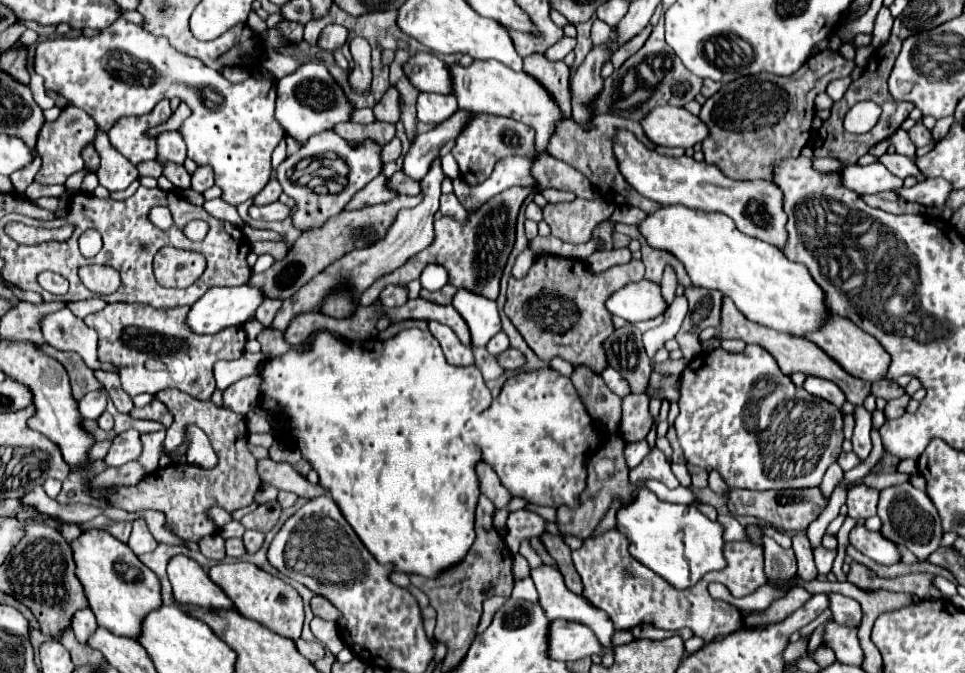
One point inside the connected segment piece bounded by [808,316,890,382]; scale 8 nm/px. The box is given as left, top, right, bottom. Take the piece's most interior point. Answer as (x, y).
(857, 352)

